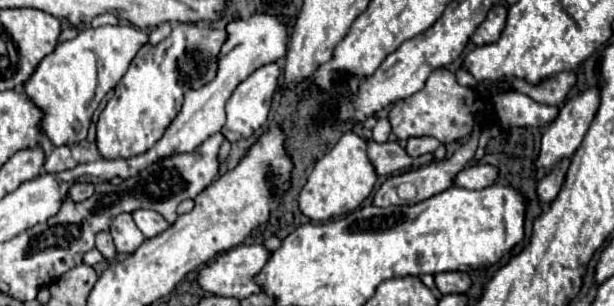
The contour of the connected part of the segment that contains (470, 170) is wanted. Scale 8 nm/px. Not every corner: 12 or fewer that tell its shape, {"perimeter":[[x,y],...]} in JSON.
{"perimeter":[[471,163],[455,177],[465,189],[485,189],[499,177],[497,167]]}

